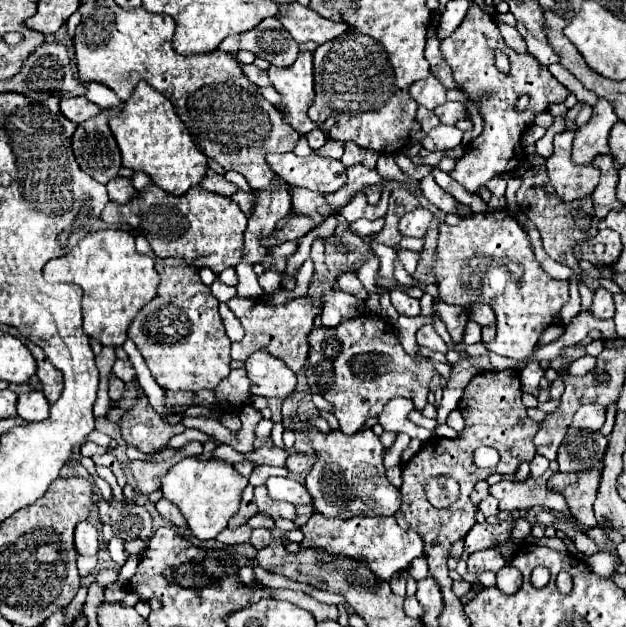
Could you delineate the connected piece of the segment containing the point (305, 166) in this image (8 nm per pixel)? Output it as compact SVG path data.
M315 152L301 158L291 154L267 154L267 164L291 186L303 186L319 194L337 192L345 180L345 166L339 160L321 158Z

